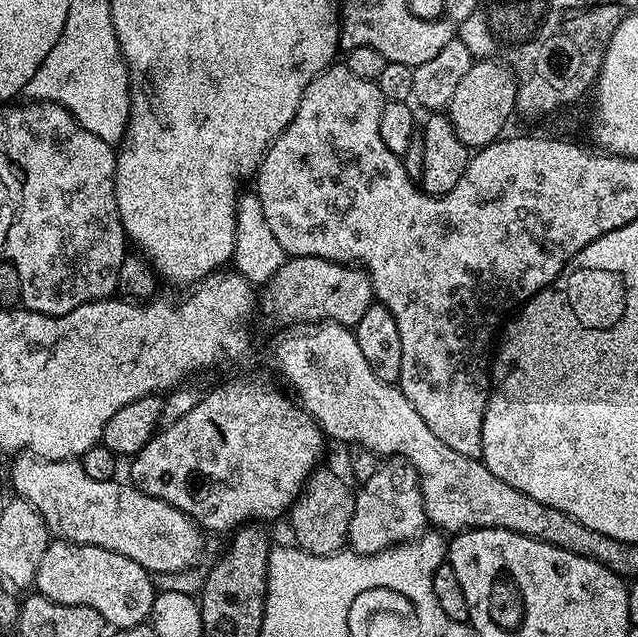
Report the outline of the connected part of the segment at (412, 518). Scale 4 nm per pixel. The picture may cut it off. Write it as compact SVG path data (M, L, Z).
M390 457L382 461L377 467L375 476L371 476L371 480L360 483L356 491L348 545L352 553L374 554L386 550L389 546L397 546L401 542L410 542L412 538L418 537L426 526L421 478L410 462L405 462L402 458Z

